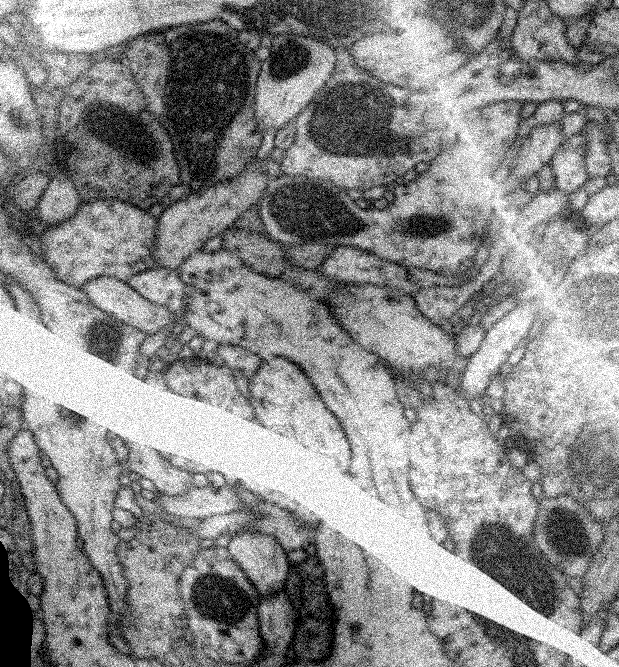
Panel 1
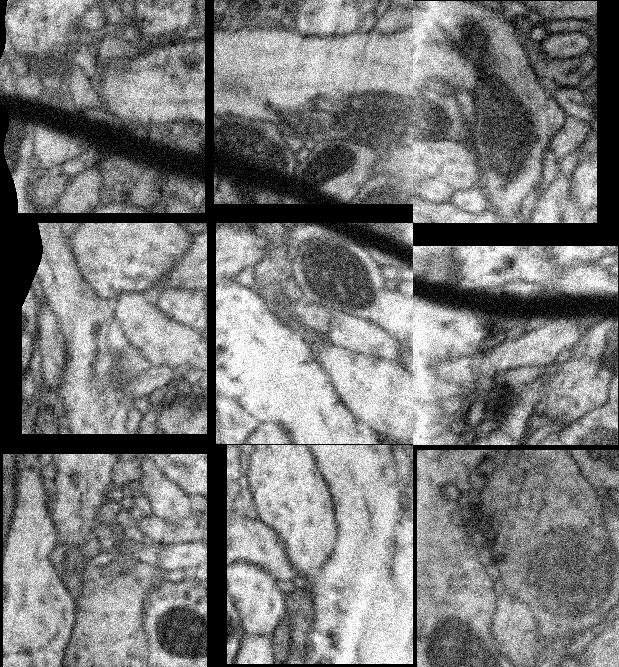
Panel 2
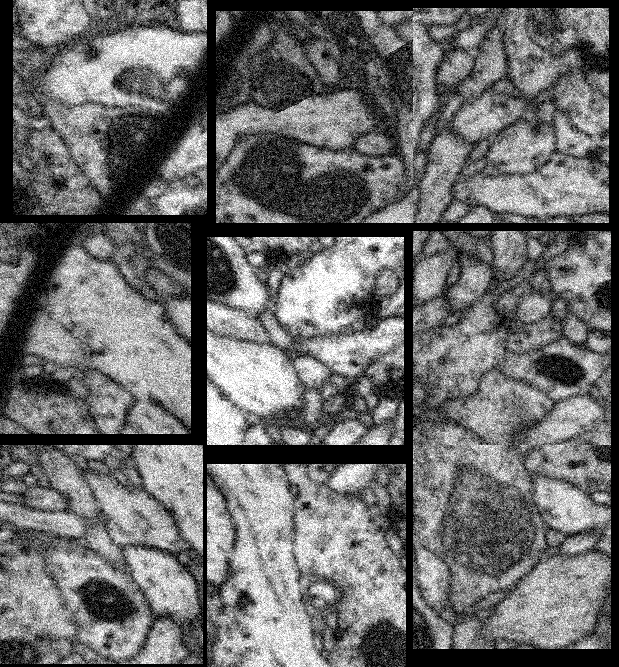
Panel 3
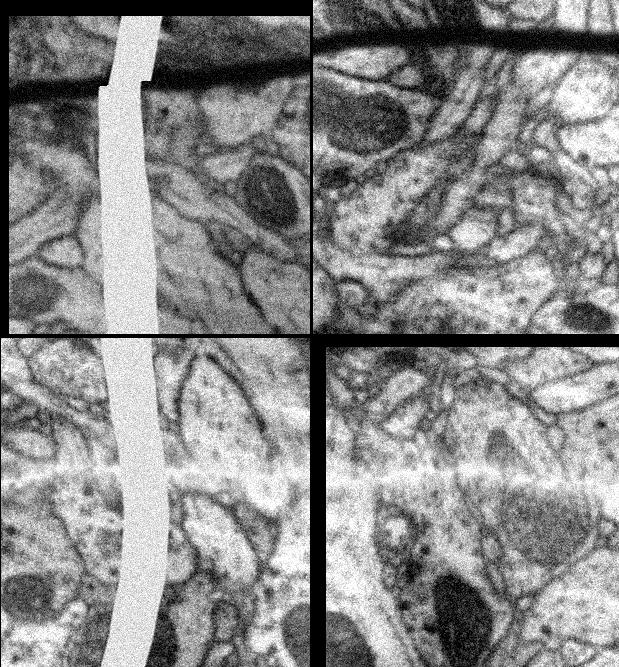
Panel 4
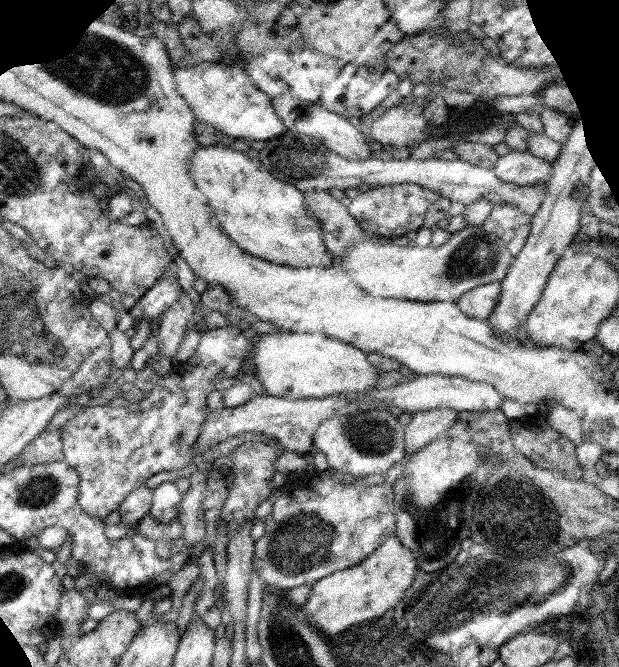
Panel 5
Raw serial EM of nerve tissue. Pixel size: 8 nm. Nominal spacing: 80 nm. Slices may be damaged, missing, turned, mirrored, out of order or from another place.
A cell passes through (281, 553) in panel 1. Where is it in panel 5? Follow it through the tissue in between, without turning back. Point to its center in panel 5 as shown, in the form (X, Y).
(216, 95)

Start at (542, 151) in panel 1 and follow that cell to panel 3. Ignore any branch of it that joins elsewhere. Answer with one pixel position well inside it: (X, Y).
(430, 275)

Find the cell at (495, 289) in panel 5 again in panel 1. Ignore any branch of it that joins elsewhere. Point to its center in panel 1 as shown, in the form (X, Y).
(164, 287)

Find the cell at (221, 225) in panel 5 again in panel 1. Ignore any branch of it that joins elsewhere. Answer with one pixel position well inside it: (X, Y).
(287, 404)

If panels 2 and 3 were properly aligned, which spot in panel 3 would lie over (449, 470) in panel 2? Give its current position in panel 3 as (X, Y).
(355, 474)

